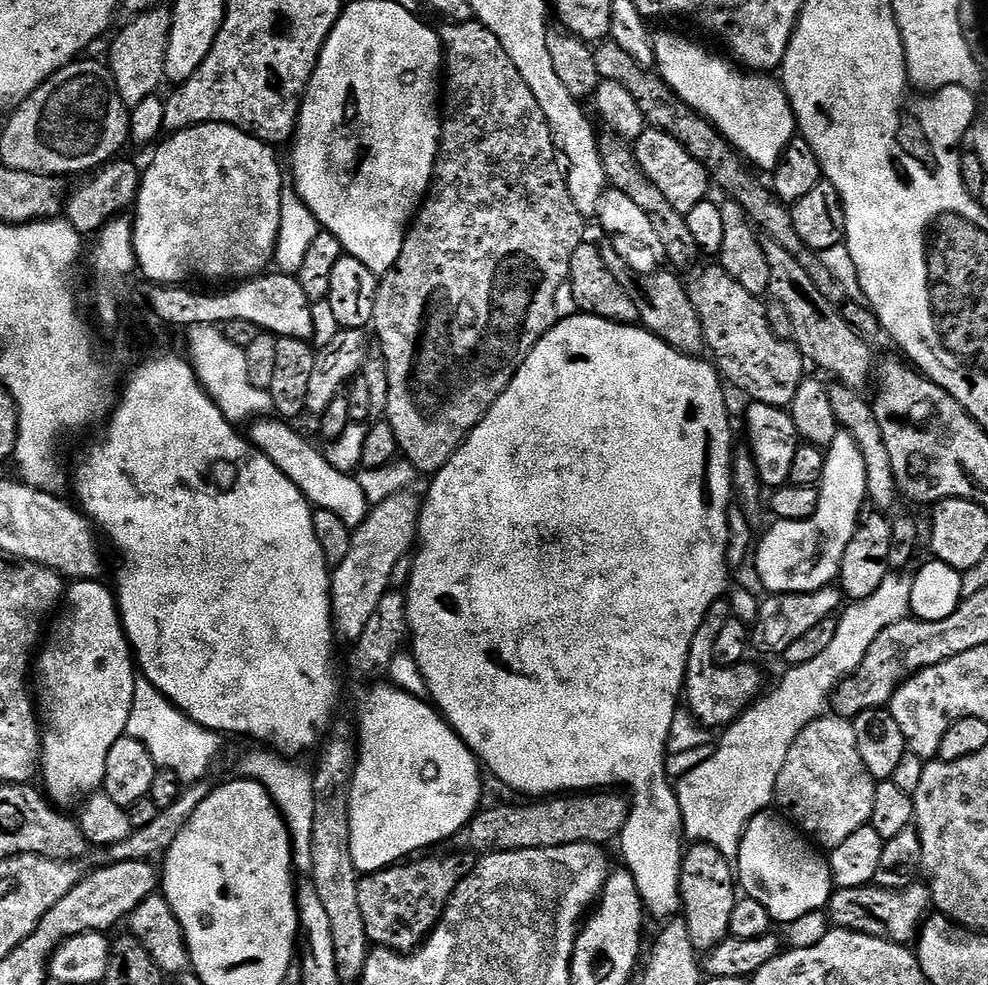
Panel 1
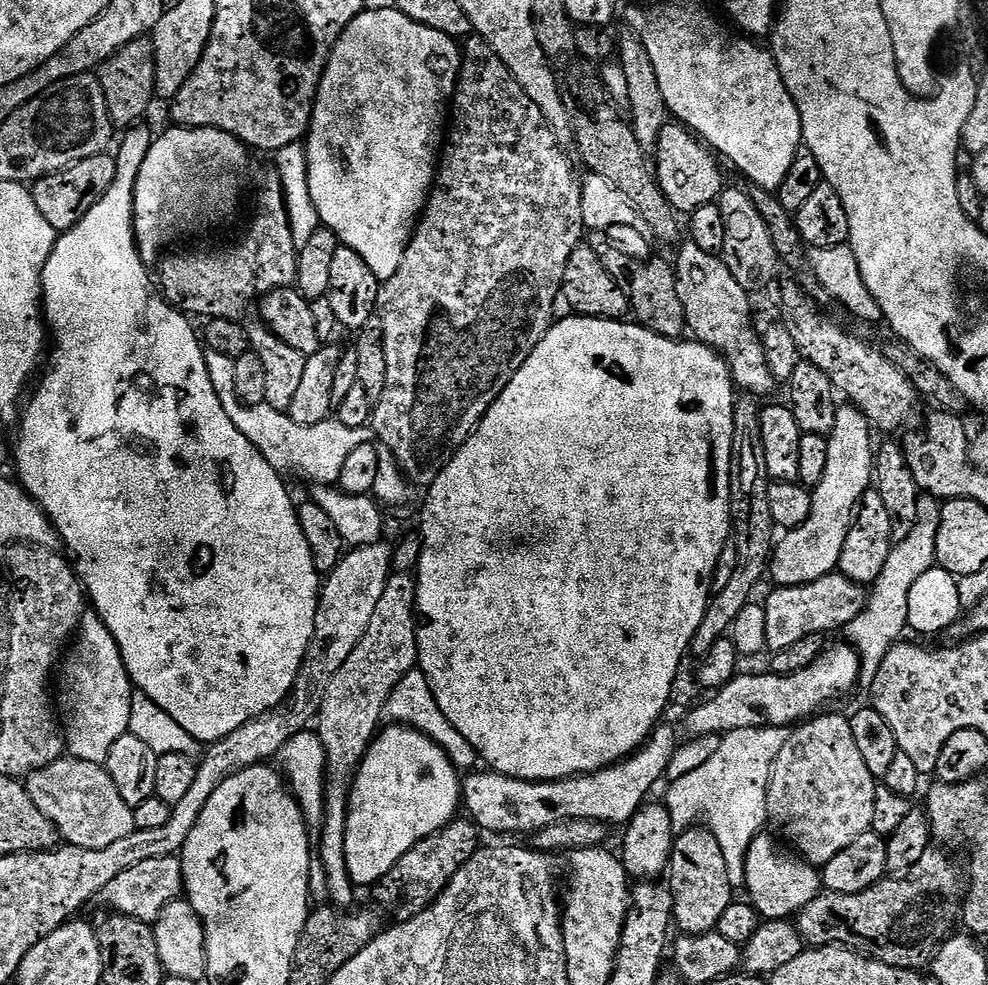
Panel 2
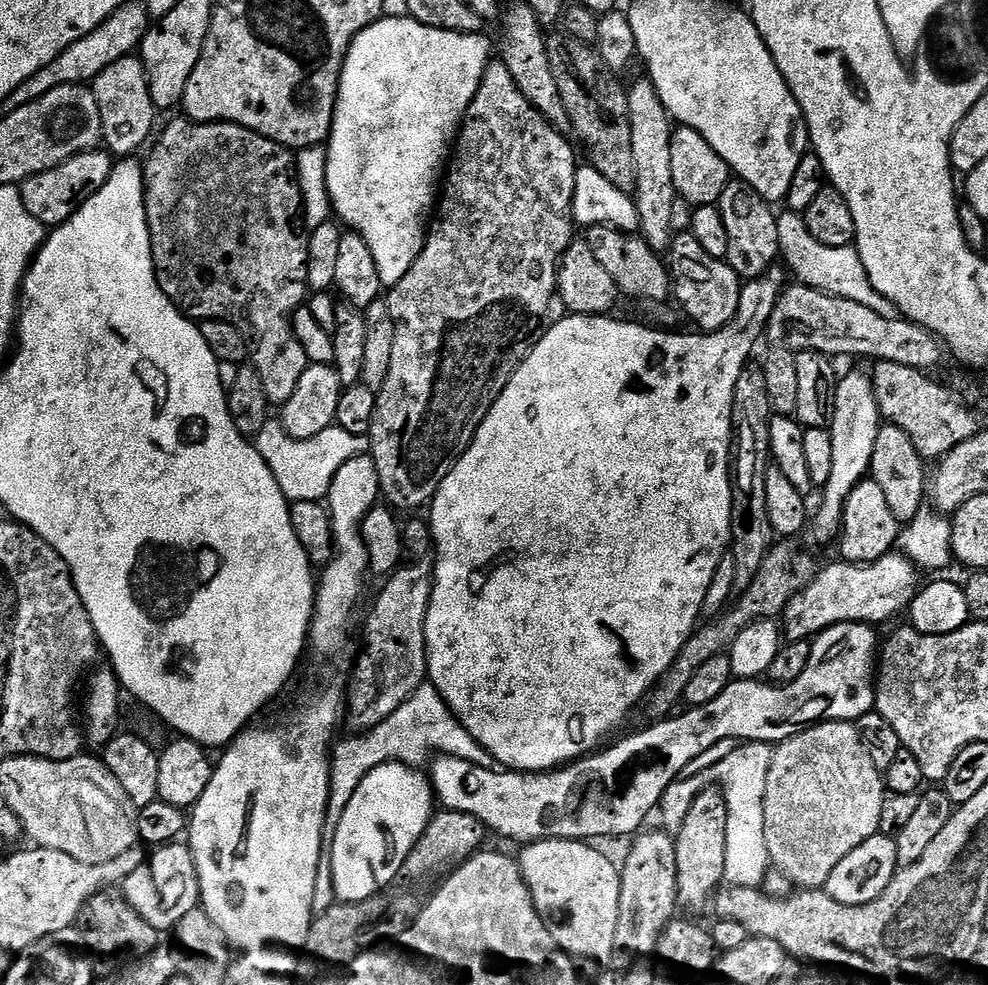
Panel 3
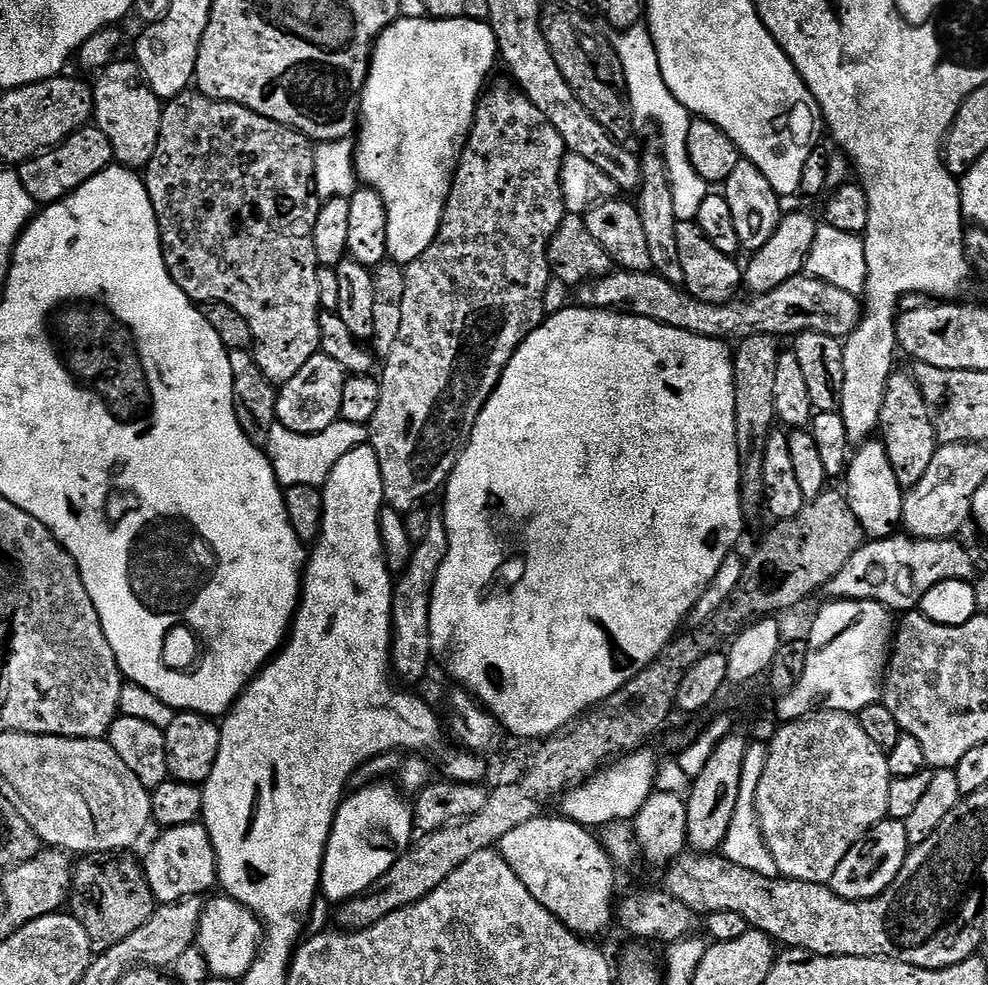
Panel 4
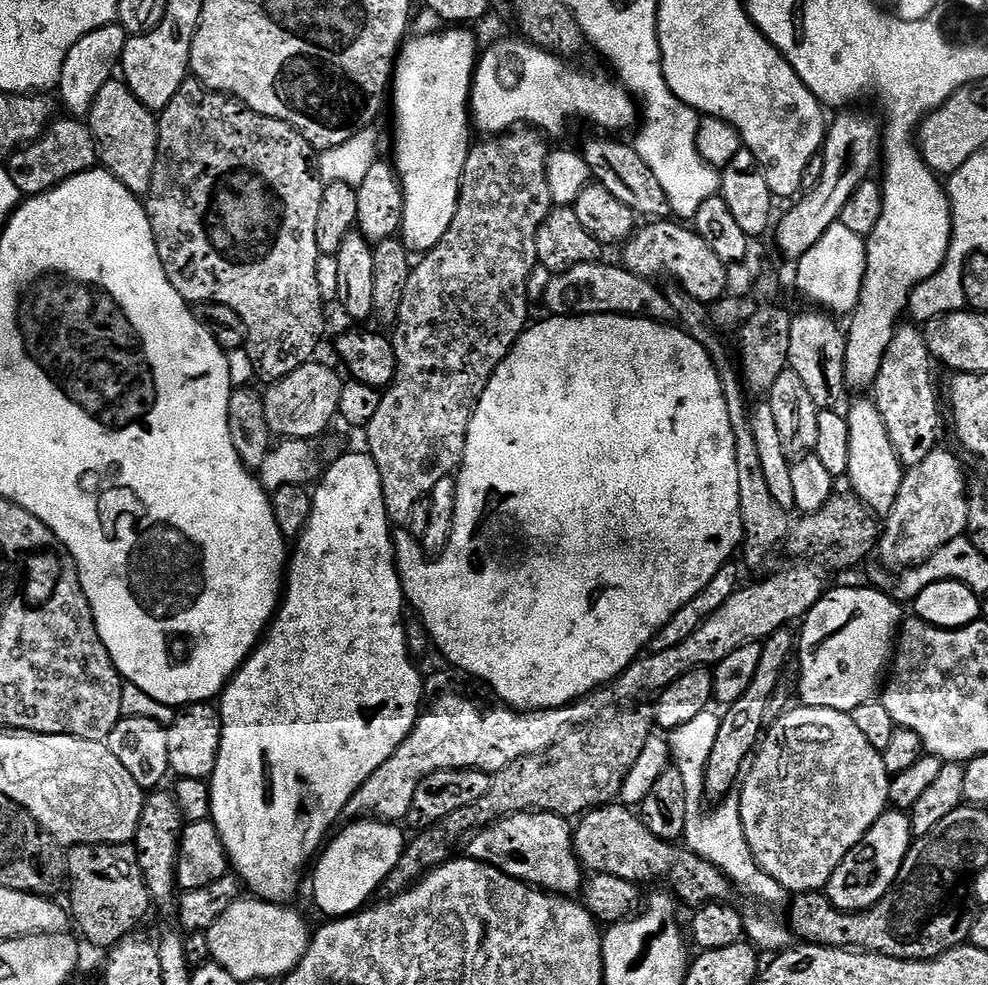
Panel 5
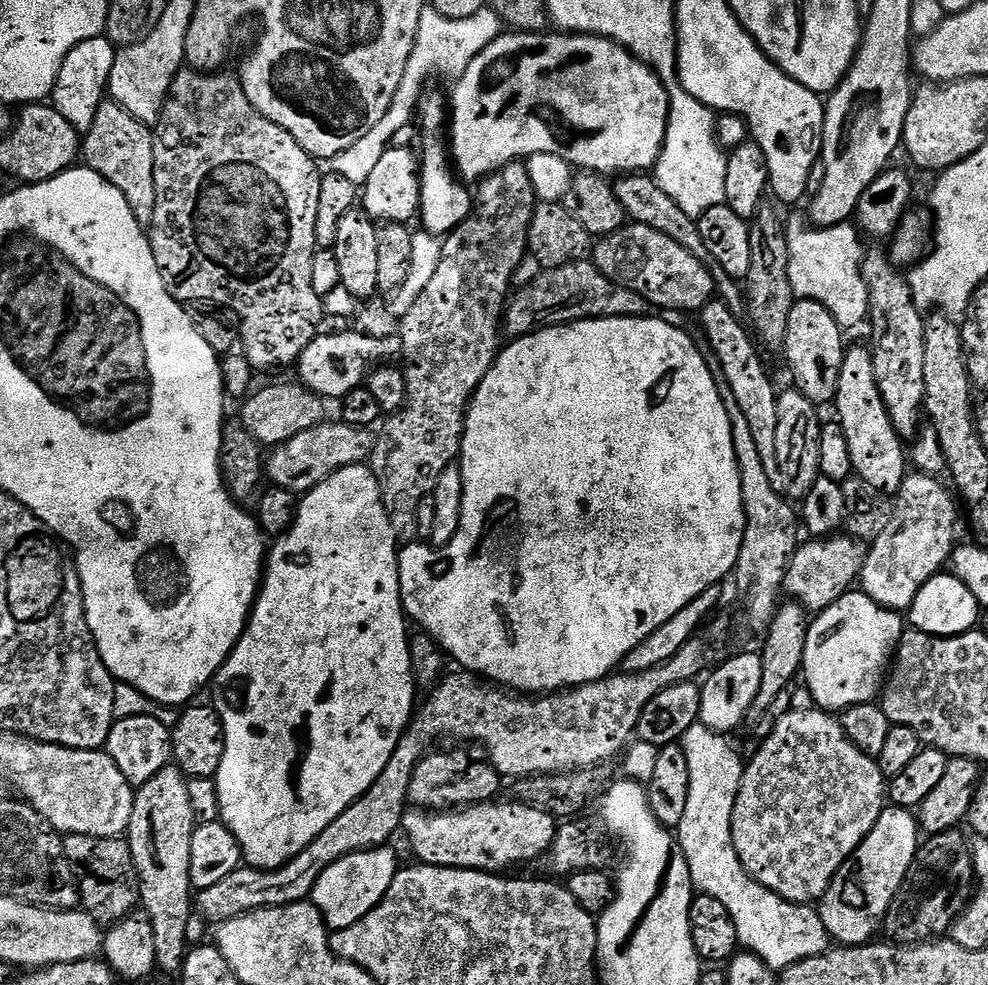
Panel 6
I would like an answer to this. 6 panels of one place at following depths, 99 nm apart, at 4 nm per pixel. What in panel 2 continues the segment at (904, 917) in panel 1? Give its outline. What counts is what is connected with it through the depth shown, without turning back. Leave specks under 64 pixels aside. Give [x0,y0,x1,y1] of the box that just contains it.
[798,847,966,954]

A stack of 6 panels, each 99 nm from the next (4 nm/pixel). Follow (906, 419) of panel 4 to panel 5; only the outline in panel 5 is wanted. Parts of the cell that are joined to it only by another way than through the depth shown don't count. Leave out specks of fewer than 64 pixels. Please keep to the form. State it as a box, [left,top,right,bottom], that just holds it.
[874,327,940,469]

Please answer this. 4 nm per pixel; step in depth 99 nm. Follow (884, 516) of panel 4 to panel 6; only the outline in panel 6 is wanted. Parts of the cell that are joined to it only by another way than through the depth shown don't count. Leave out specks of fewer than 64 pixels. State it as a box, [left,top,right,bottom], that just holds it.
[834,347,906,494]

